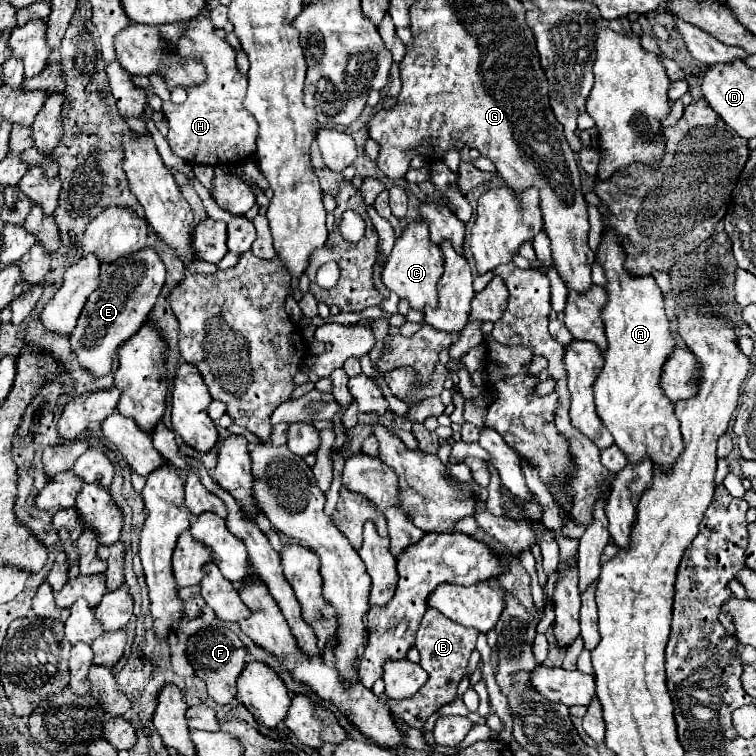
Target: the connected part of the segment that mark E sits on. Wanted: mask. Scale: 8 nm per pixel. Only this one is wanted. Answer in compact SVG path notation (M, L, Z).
M145 248L105 266L99 280L99 288L87 298L77 326L69 336L73 356L93 378L101 378L111 372L119 346L137 334L137 330L147 322L165 282L165 266L153 248Z

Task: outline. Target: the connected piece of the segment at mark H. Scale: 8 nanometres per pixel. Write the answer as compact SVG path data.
M207 6L193 18L185 22L187 30L179 38L177 48L181 58L195 58L203 62L207 80L189 86L187 100L175 104L171 100L163 102L163 114L169 122L169 146L171 150L189 164L235 164L247 160L255 150L257 122L243 108L243 96L247 90L247 78L239 72L235 62L235 50L219 38L211 22Z

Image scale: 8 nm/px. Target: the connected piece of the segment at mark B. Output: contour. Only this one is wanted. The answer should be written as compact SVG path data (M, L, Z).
M427 608L421 626L417 630L417 648L421 652L421 668L429 674L429 680L425 682L425 686L413 696L413 698L405 698L405 700L393 700L387 698L385 692L379 696L381 702L385 702L389 706L389 710L399 716L403 722L407 722L413 728L423 728L425 720L435 714L441 706L453 702L457 698L457 684L461 680L461 676L467 672L467 662L471 652L475 650L477 644L477 630L473 628L465 628L449 618L445 618L439 610L435 608Z

